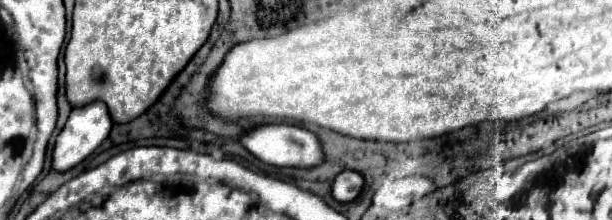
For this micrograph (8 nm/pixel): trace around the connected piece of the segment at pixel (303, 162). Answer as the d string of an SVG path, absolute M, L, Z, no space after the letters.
M271 123L271 125L253 127L249 131L243 131L239 141L257 159L275 167L315 167L323 161L323 151L319 147L315 133L289 123Z

